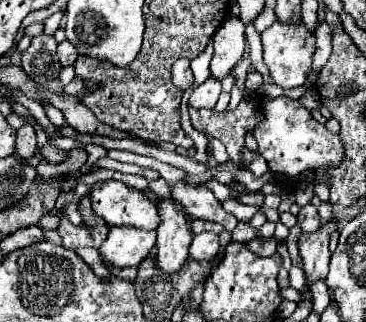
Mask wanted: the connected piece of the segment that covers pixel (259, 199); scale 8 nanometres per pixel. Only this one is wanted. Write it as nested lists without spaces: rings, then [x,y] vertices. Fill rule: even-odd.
[[[234,185],[230,186],[230,190],[235,199],[240,203],[257,207],[263,205],[265,197],[259,191],[255,192],[254,194],[241,194],[241,192],[238,191]]]

